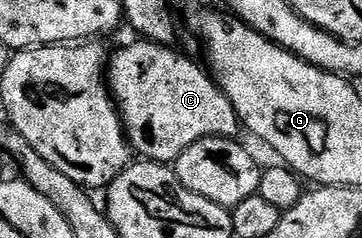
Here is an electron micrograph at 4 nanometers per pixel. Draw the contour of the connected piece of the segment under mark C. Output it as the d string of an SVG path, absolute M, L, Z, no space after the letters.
M147 41L135 42L121 51L111 52L106 64L106 82L120 118L124 120L124 134L137 156L153 163L172 165L180 154L194 145L194 141L206 137L231 139L239 136L242 124L234 105L230 105L224 90L203 66L200 68L194 60L172 51L176 49L171 46Z

